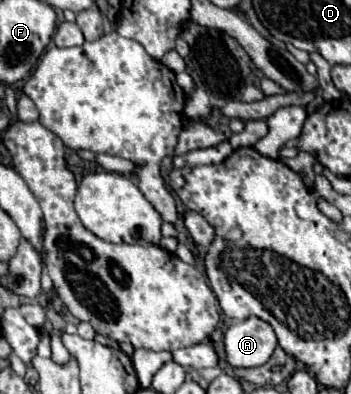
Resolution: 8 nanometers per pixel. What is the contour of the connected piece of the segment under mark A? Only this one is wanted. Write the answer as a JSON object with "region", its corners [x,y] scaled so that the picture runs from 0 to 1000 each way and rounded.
{"region":[[[741,805],[667,820],[638,845],[644,911],[661,931],[741,931],[775,906],[786,876],[781,835]]]}

